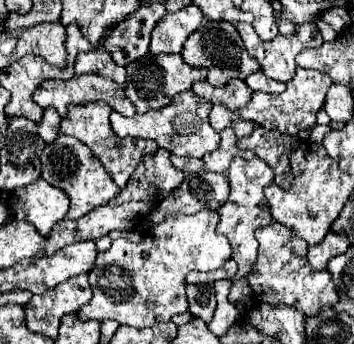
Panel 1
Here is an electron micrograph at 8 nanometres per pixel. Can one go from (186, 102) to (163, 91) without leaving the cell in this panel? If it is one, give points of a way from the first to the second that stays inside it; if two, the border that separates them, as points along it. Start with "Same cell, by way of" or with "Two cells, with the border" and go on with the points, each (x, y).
Two cells, with the border (136, 114), (144, 115), (145, 113), (162, 109), (163, 107), (170, 105), (170, 102), (173, 101), (175, 95), (184, 93), (188, 90), (192, 90)

